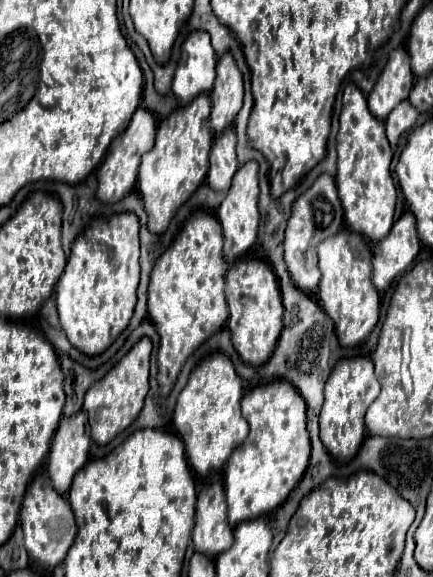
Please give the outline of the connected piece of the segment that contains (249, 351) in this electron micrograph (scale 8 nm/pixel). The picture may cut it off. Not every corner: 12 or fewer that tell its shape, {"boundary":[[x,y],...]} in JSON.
{"boundary":[[266,262],[226,272],[228,328],[240,358],[262,366],[284,304]]}

